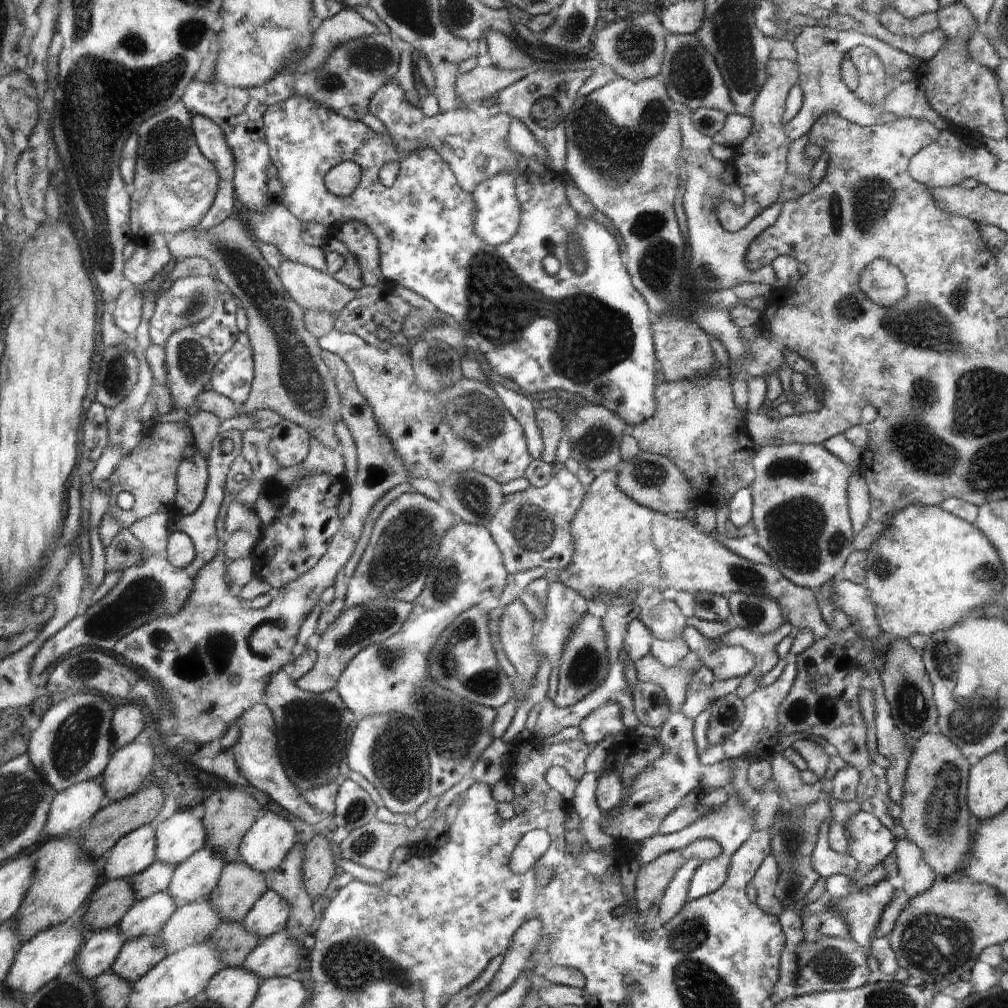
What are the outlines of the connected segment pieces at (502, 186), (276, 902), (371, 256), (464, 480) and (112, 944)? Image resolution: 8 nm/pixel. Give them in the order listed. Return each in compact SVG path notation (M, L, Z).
M508 170L502 174L492 176L490 180L484 180L474 192L471 194L475 196L476 202L476 233L486 242L493 246L498 244L505 244L510 240L520 223L520 204L515 194L514 182L519 174L516 170Z
M269 889L255 903L251 913L244 918L244 925L258 934L260 939L272 937L272 934L287 929L290 921L291 907L282 895Z
M356 219L344 221L334 230L333 237L341 240L357 258L364 285L373 287L383 285L385 278L381 271L379 242L367 224Z
M464 470L464 472L452 472L439 486L441 503L456 516L456 519L469 524L487 527L488 522L495 518L496 512L504 503L501 494L501 485L495 479L480 474L476 470Z
M120 925L94 933L78 958L82 974L95 982L102 974L113 971L127 942Z

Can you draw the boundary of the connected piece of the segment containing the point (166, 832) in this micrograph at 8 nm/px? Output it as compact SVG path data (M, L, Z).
M178 810L158 827L158 842L158 861L180 867L209 844L208 830L204 820L193 816L190 810Z

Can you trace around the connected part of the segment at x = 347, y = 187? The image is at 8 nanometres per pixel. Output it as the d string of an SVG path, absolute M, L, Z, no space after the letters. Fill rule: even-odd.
M342 161L333 166L324 176L324 186L334 196L349 197L358 186L362 173L354 161Z

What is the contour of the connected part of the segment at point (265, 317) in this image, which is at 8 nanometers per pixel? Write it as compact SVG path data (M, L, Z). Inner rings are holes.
M234 210L230 218L210 230L187 230L170 242L178 260L192 256L208 260L220 280L242 300L238 304L245 308L248 317L246 334L253 353L255 374L244 406L236 406L232 398L210 387L200 394L198 406L200 410L218 416L221 421L262 408L280 414L282 419L292 420L311 434L321 431L324 426L334 428L334 424L342 420L340 394L327 364L323 362L319 340L308 331L303 321L304 308L287 293L278 271L262 258L257 244L238 216L240 212Z

